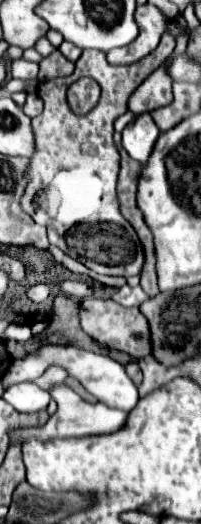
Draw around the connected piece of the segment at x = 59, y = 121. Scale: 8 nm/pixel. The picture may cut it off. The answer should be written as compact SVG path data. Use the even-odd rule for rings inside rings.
M169 31L163 33L153 53L131 65L109 65L103 51L85 49L69 77L39 83L39 97L45 101L45 111L33 119L35 153L29 161L29 183L21 197L21 209L29 213L35 223L47 227L51 245L57 245L71 257L75 255L83 265L103 275L131 277L139 275L143 265L139 237L129 221L121 217L115 193L119 151L113 143L113 121L127 111L131 93L173 53L173 49L175 37ZM81 77L91 77L101 87L97 107L83 117L69 111L65 99L67 87Z

